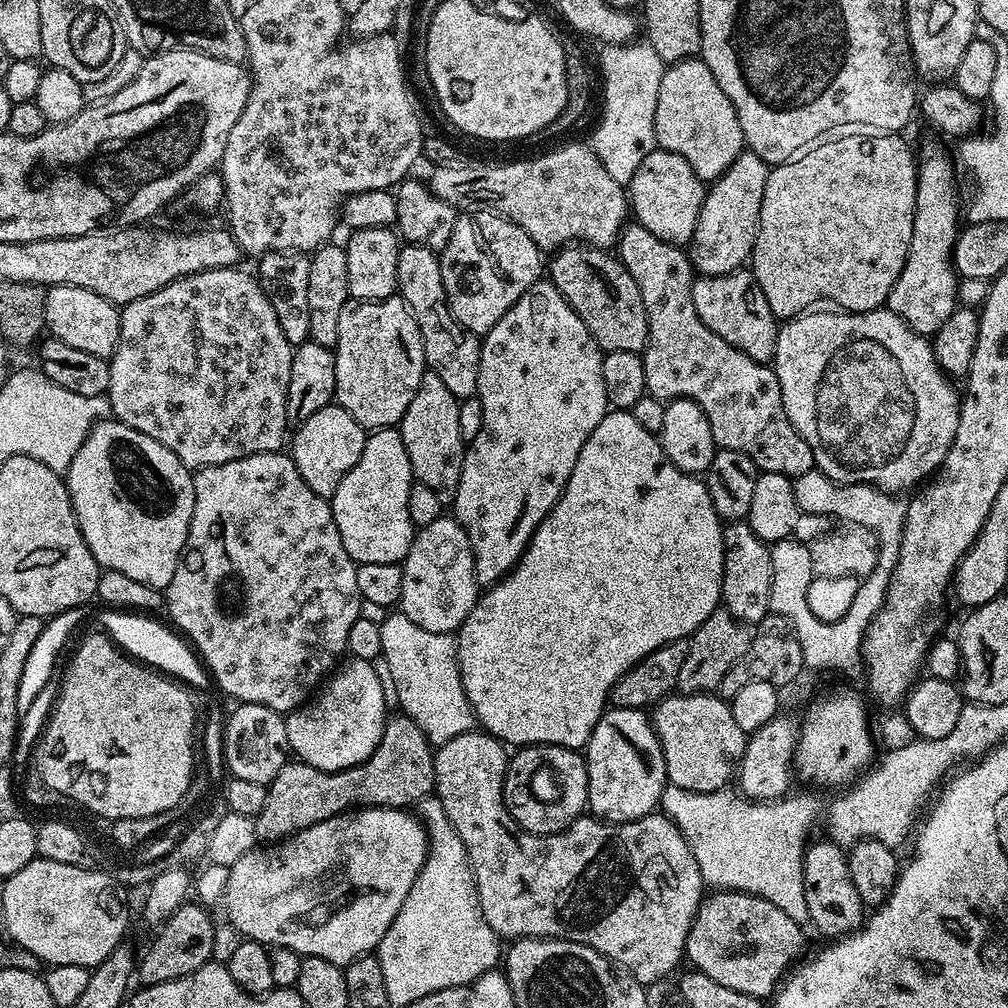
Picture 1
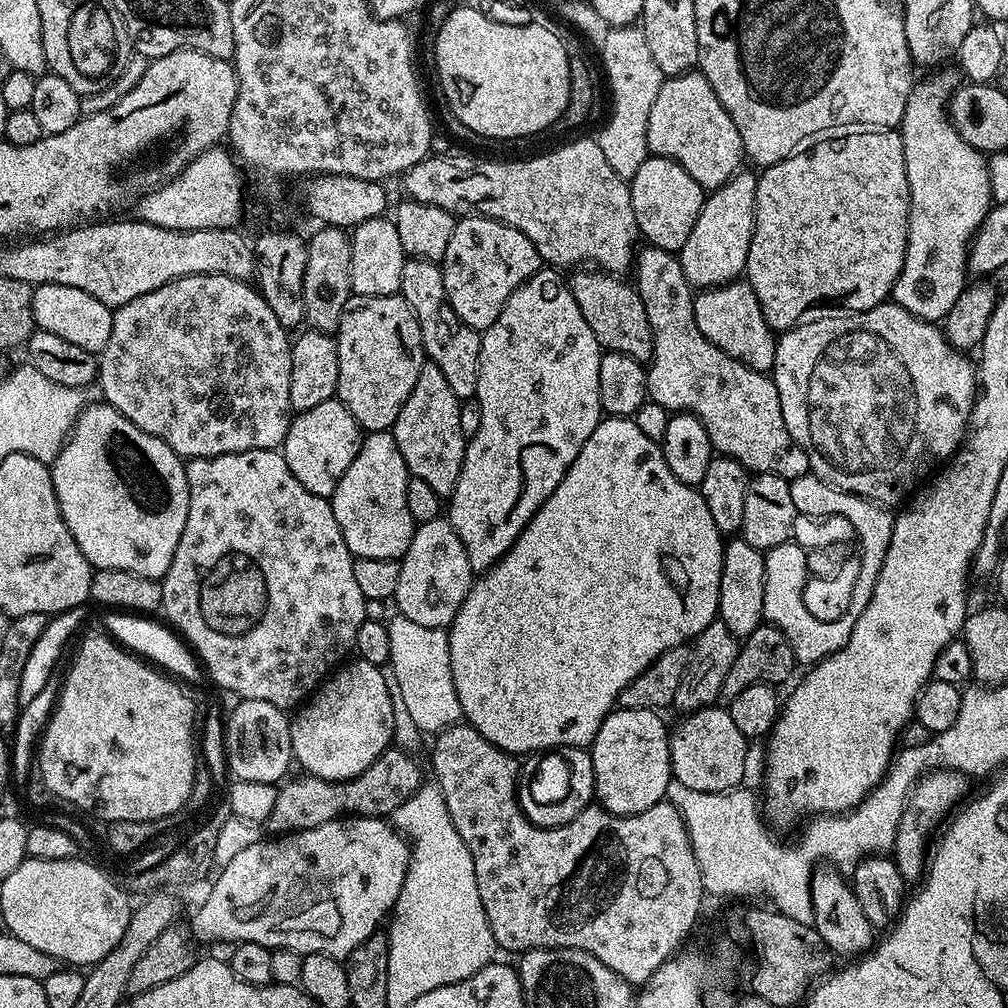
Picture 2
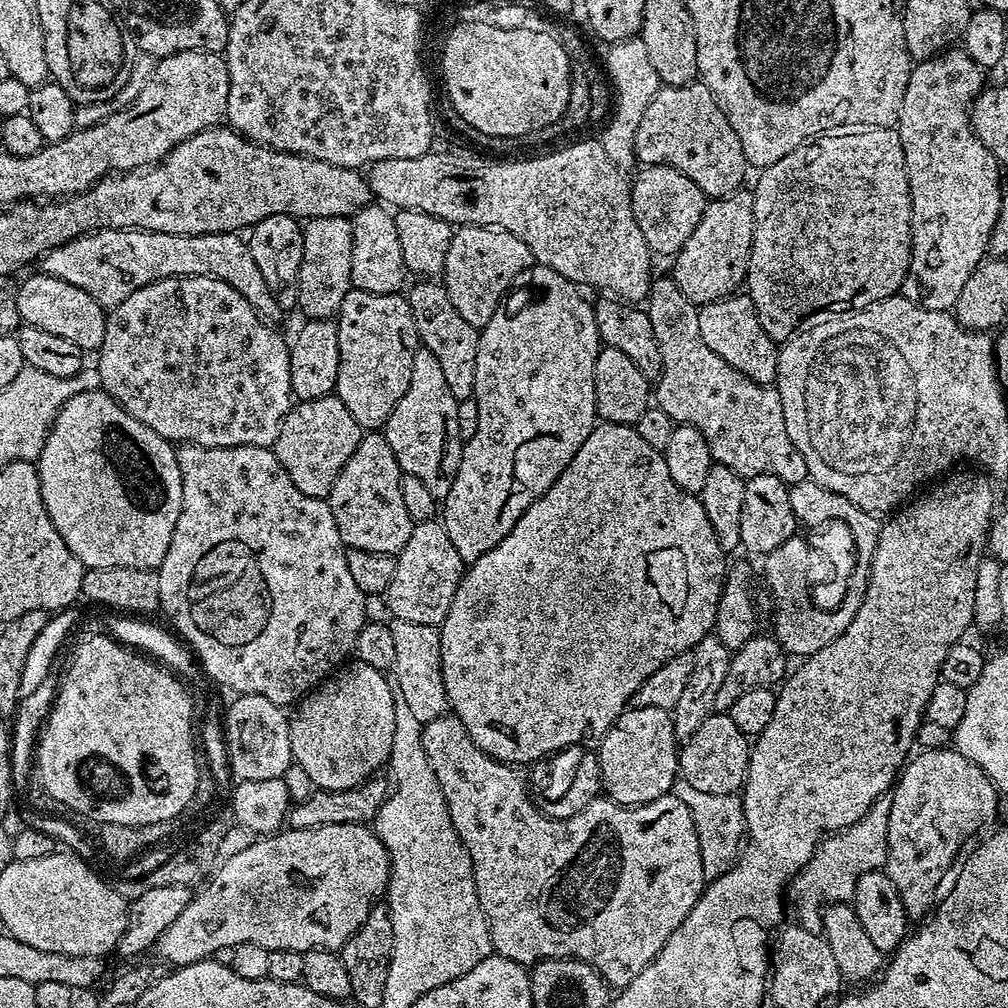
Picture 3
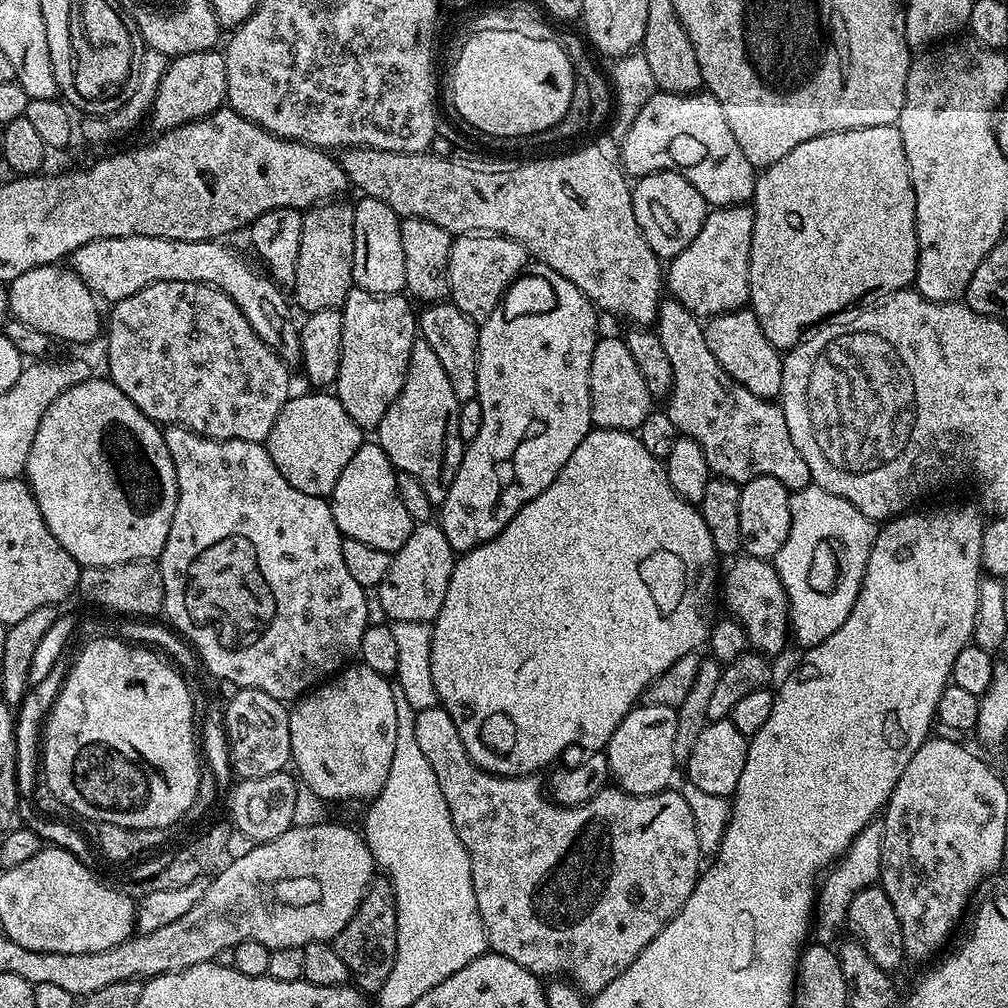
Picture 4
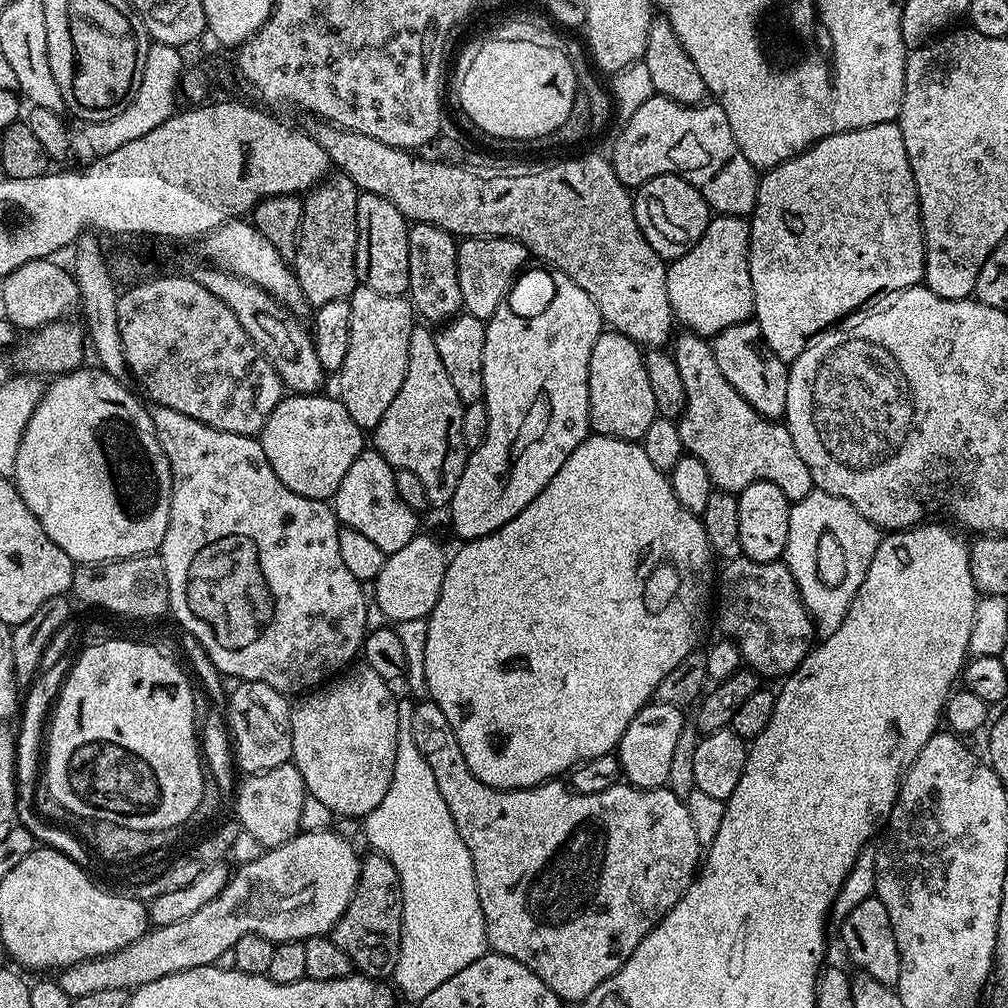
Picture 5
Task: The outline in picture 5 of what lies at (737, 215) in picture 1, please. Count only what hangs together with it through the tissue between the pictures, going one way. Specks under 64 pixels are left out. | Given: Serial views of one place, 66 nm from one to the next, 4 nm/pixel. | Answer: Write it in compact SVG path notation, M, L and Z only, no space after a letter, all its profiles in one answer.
M716 214L709 219L702 238L686 254L667 265L666 290L670 298L673 317L684 323L683 327L697 336L711 338L717 336L726 326L741 324L753 315L752 283L748 269L748 243L750 224L743 216Z

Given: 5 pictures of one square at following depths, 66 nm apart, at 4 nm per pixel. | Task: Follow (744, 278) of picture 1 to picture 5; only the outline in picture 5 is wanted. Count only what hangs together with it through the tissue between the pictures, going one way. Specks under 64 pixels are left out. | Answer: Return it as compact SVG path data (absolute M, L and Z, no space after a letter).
M749 318L741 324L726 326L724 330L711 337L714 362L718 362L718 370L722 370L722 378L758 410L768 420L780 420L786 410L786 386L788 385L789 365L779 360L766 346L762 338L762 330L755 319Z

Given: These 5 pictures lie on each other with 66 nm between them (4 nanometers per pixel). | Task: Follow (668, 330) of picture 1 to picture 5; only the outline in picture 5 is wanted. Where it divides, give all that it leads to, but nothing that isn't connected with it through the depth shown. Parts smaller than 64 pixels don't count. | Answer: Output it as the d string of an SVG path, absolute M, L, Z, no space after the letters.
M687 330L681 333L674 340L674 355L678 374L682 374L682 386L686 390L684 410L678 417L685 453L698 458L698 462L706 466L706 474L710 474L713 485L721 492L739 494L746 486L765 480L774 482L774 486L778 486L778 490L782 490L782 494L786 494L790 502L809 496L814 491L810 466L802 462L802 454L798 454L798 446L794 446L794 438L787 423L768 420L758 414L758 410L754 410L754 406L750 406L750 402L746 402L746 398L742 398L742 394L738 394L738 390L734 390L734 386L730 386L726 378L722 378L722 370L718 370L718 362L714 362L711 343L705 337Z

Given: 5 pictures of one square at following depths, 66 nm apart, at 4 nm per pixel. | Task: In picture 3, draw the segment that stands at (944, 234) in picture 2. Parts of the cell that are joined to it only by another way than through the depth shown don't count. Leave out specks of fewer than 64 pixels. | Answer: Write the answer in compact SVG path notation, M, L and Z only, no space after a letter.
M952 46L943 54L921 60L913 67L906 82L906 94L902 98L898 131L912 203L912 257L902 294L926 310L946 312L955 309L962 286L966 286L970 274L974 274L981 260L985 259L994 222L998 222L1002 165L974 134L970 115L972 101L986 87L984 76L985 69L980 68L974 58L967 56L959 47Z

